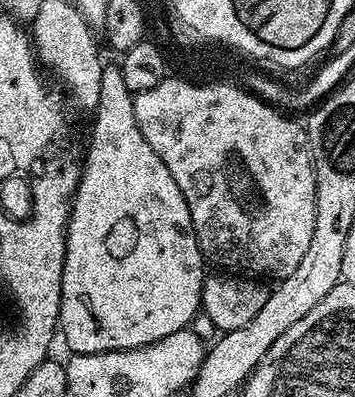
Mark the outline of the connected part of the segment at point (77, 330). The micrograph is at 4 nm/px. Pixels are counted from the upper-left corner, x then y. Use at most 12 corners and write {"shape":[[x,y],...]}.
{"shape":[[104,67],[69,204],[72,353],[188,327],[189,206]]}

